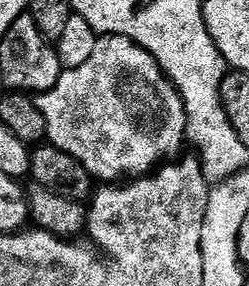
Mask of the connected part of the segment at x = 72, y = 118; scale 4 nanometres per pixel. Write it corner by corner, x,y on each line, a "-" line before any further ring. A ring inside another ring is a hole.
124,36
99,37
92,56
80,68
63,69
56,88
37,95
36,101
40,112
44,112
49,145
68,152
89,172
91,179
99,178
102,184
117,183
121,174
133,180
151,173
165,154
176,153
187,141
185,104
177,88
147,50

